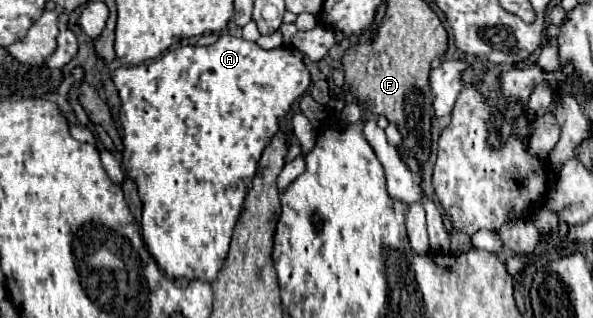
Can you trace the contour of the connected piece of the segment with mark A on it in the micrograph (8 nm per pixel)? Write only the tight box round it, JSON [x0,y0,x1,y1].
[112,34,310,284]

